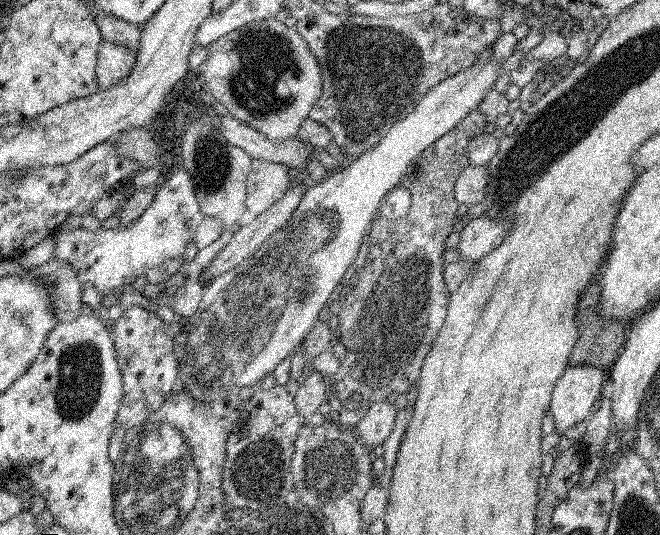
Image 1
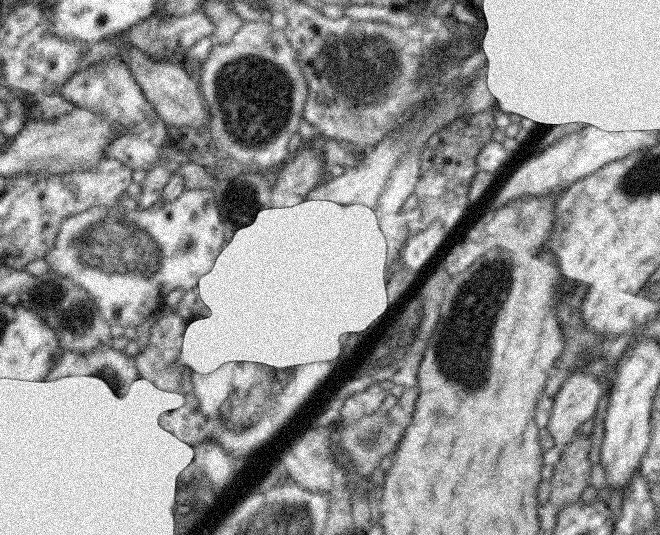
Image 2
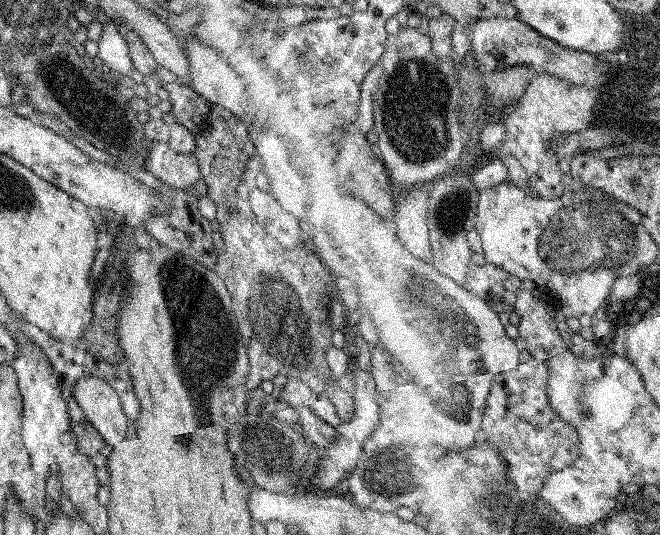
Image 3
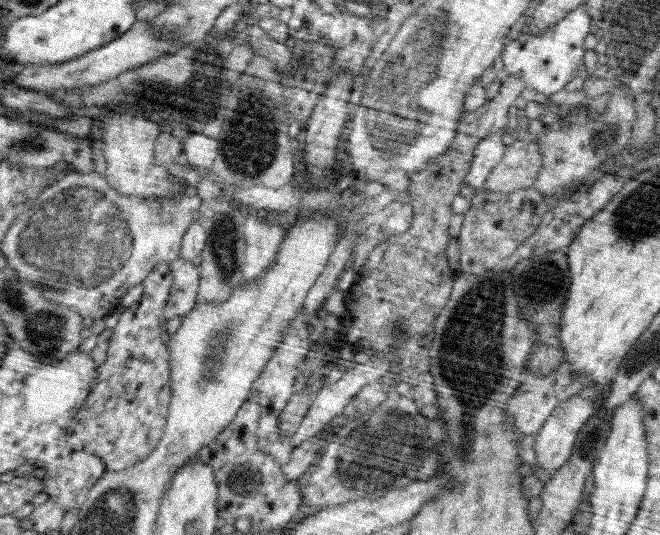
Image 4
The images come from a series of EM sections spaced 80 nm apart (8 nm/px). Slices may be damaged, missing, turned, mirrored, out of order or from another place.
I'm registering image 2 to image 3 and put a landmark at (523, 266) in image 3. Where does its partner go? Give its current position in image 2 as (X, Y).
(178, 277)

